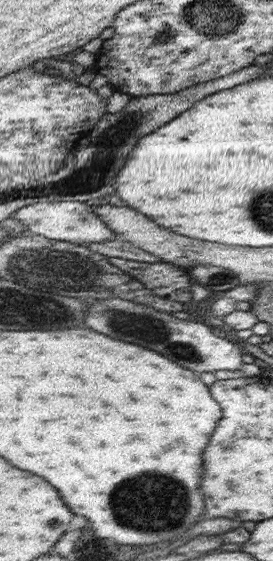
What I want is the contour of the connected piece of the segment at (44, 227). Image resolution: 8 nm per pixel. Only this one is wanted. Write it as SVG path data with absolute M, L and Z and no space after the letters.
M44 201L22 207L16 217L23 225L27 226L27 231L46 235L54 240L85 245L90 244L89 242L106 242L120 238L119 234L116 234L116 230L113 230L112 226L108 226L105 219L97 213L95 203Z

